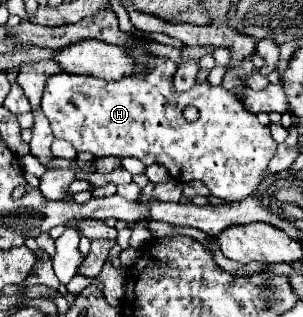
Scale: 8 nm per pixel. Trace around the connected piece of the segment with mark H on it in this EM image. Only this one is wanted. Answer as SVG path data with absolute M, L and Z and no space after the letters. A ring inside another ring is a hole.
M139 44L127 50L133 50L133 56L141 62L153 62L155 68L149 74L117 82L77 74L49 76L41 110L51 124L53 136L71 142L77 152L91 152L95 158L131 156L147 166L165 166L177 182L199 180L221 200L239 202L253 194L277 150L269 126L259 124L257 116L245 110L243 102L221 86L211 88L207 82L197 82L191 92L177 92L173 88L173 60L149 54ZM187 106L199 110L195 122L183 118Z

